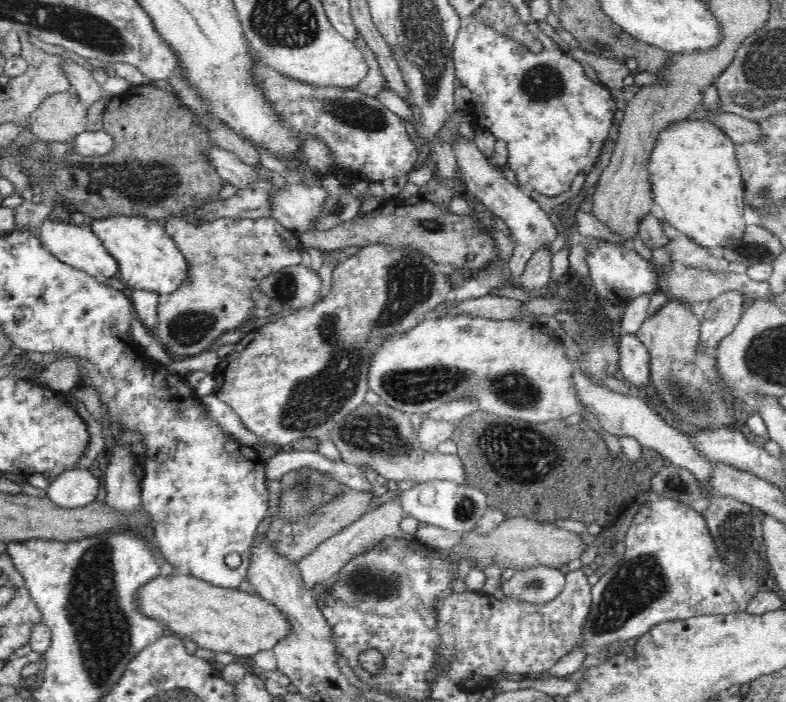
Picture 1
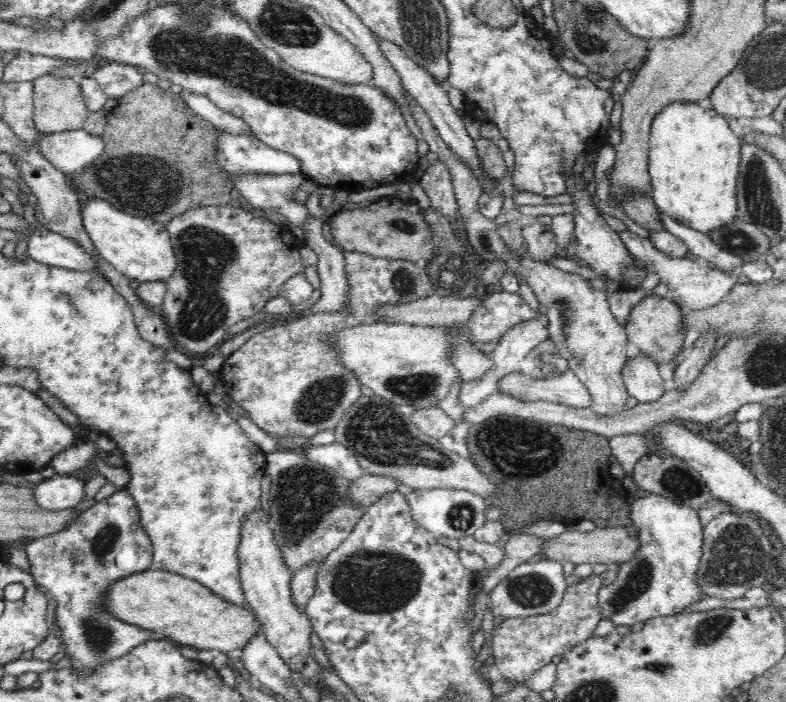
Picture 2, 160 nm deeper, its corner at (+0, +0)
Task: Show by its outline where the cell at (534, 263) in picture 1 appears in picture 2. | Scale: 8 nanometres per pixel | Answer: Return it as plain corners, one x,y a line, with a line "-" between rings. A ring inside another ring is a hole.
534,221
522,226
523,242
526,242
527,255
536,262
550,262
550,258
556,258
556,250
559,249
557,238
553,230
544,222

